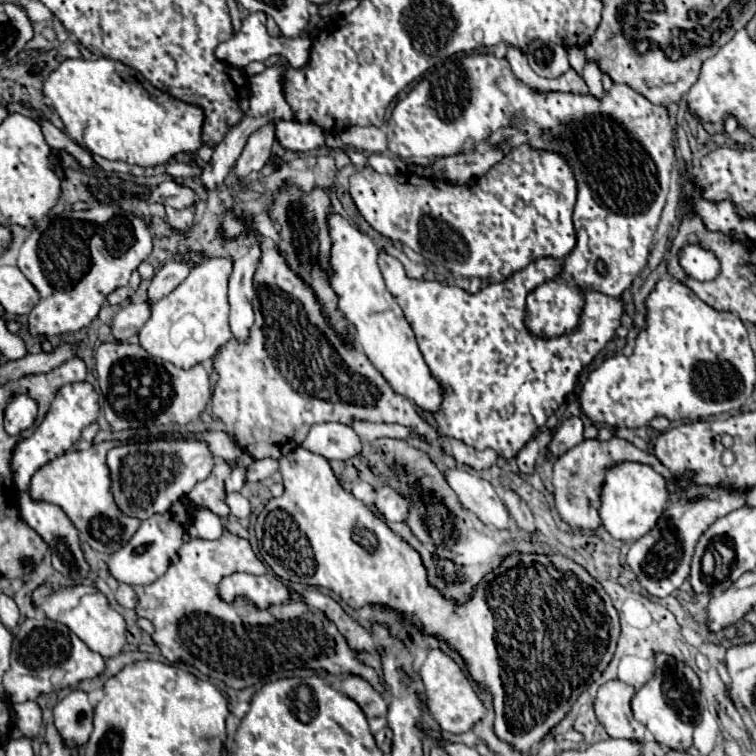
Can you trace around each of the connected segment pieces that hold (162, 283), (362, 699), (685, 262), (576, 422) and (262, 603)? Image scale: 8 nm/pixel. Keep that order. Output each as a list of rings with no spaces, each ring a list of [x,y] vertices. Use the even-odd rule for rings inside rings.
[[[169,261],[165,263],[153,277],[149,287],[149,301],[155,303],[157,299],[169,295],[191,271],[191,261]]]
[[[359,675],[345,677],[343,683],[341,683],[341,691],[347,697],[351,697],[363,709],[363,713],[369,719],[371,717],[383,717],[383,715],[387,715],[387,701],[363,677],[359,677]]]
[[[689,243],[679,251],[679,265],[685,273],[719,273],[719,259],[713,251],[707,251],[701,247],[701,243]]]
[[[569,417],[557,427],[553,441],[549,443],[549,451],[555,457],[559,457],[565,451],[569,451],[571,447],[579,445],[581,441],[583,441],[583,419],[581,417]]]
[[[233,573],[219,583],[217,593],[227,603],[243,597],[259,609],[291,601],[291,589],[275,573],[265,573],[259,577],[249,573]]]

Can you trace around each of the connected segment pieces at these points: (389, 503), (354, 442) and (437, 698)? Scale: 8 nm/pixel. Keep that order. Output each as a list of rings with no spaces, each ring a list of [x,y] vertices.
[[[379,487],[375,505],[387,521],[405,521],[411,501],[399,495],[393,487]]]
[[[317,423],[307,433],[305,441],[301,443],[303,449],[323,455],[325,459],[351,459],[361,453],[361,439],[359,435],[343,423]]]
[[[431,649],[427,653],[427,659],[421,667],[421,677],[425,685],[427,695],[427,709],[433,713],[435,721],[441,725],[441,729],[449,733],[465,733],[469,731],[479,719],[485,717],[487,709],[479,695],[473,689],[473,681],[465,675],[465,671],[441,649]]]

